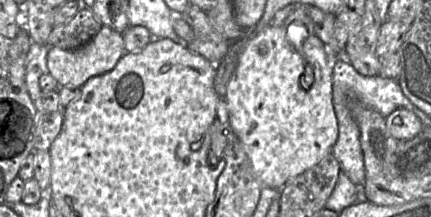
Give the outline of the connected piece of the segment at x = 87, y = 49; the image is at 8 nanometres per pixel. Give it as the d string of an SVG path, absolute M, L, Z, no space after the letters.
M102 26L89 42L77 49L64 50L55 46L49 47L48 73L54 77L60 87L81 88L89 78L111 71L125 53L123 33Z

